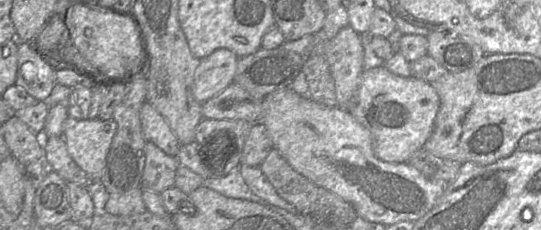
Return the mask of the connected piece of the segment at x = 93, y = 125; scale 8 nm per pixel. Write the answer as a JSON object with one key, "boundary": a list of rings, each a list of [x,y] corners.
{"boundary":[[[67,117],[63,124],[61,137],[65,140],[70,157],[87,174],[86,188],[90,194],[91,186],[101,182],[115,133],[116,124],[113,120],[76,120]]]}

